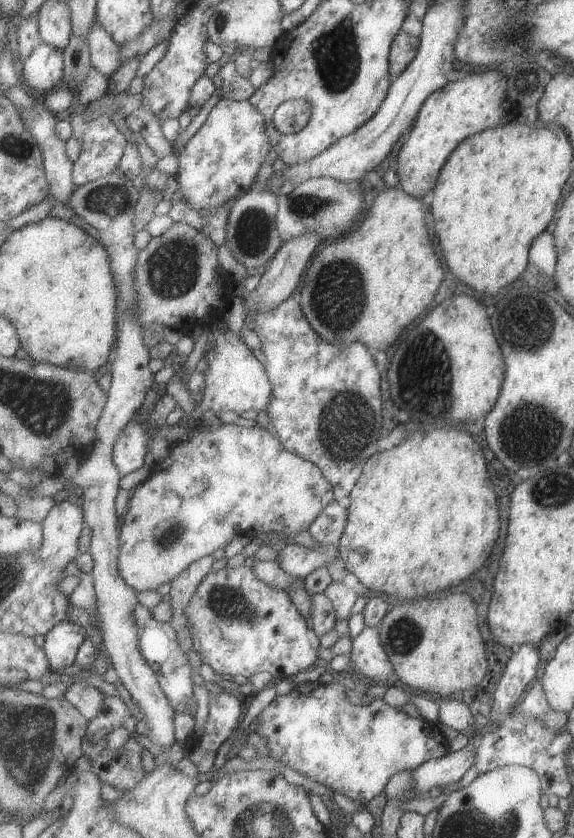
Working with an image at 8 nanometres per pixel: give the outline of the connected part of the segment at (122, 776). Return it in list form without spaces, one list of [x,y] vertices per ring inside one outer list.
[[[109,696],[105,700],[105,710],[101,710],[101,716],[97,716],[97,720],[93,720],[88,726],[85,738],[82,742],[82,748],[84,755],[91,758],[91,764],[93,768],[91,771],[95,773],[103,783],[110,784],[115,789],[129,790],[135,788],[144,778],[147,778],[147,770],[143,766],[143,756],[141,752],[145,750],[136,737],[128,739],[128,741],[118,749],[109,748],[109,742],[107,742],[107,734],[113,732],[113,728],[105,728],[103,726],[103,720],[109,718],[109,714],[131,714],[129,708],[125,706],[125,702],[118,696]]]

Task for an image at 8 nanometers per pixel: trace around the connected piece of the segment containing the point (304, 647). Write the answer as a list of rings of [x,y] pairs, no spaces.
[[[243,564],[211,572],[201,582],[201,586],[197,588],[197,596],[193,596],[193,604],[189,604],[189,628],[192,629],[194,650],[202,657],[203,662],[223,677],[232,678],[241,674],[248,679],[259,672],[268,672],[273,682],[279,682],[313,668],[317,660],[321,660],[317,656],[321,649],[320,636],[314,628],[309,628],[296,601],[285,590],[262,581],[253,567]]]

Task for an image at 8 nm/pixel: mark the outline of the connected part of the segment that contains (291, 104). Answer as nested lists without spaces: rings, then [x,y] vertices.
[[[307,100],[285,101],[276,110],[274,122],[285,134],[301,132],[313,118],[313,106]]]

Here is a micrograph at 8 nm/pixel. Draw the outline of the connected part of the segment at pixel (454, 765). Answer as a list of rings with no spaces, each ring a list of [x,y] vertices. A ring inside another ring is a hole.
[[[469,743],[460,751],[449,753],[447,756],[429,760],[420,767],[412,771],[415,788],[419,792],[419,797],[427,796],[427,792],[433,787],[440,788],[459,782],[465,772],[475,766],[477,756],[477,743]]]

